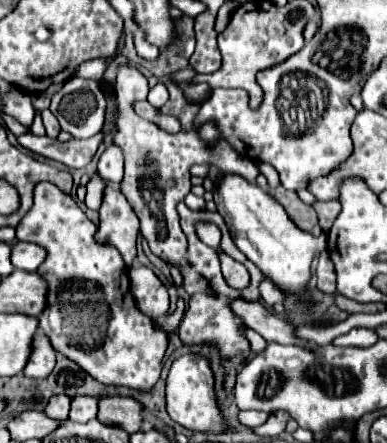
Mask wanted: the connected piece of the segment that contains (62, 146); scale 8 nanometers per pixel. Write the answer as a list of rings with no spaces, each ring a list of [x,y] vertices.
[[[27,132],[27,134],[19,136],[17,140],[23,148],[27,148],[35,154],[41,154],[49,160],[61,162],[69,168],[85,168],[91,162],[91,158],[95,156],[97,146],[103,140],[103,132],[99,132],[87,140],[73,138],[69,142],[59,142],[59,140],[51,140],[49,136],[35,136],[35,134]]]

